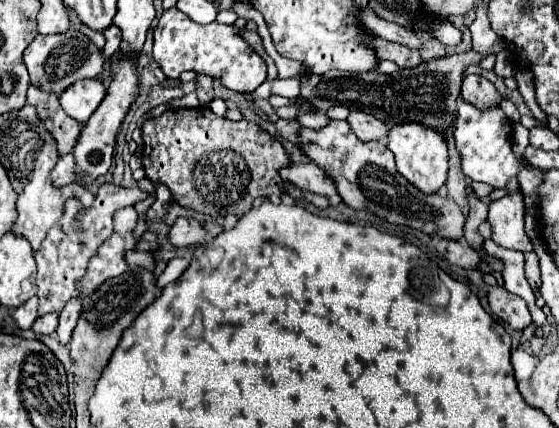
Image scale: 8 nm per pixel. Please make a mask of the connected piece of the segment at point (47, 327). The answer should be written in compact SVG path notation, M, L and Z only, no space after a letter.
M49 312L49 314L45 314L45 316L39 316L39 318L35 320L35 324L33 324L33 330L35 330L37 334L53 334L55 328L57 328L57 318L59 318L57 312Z

